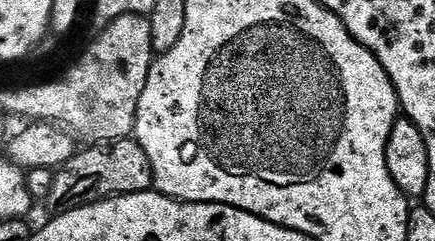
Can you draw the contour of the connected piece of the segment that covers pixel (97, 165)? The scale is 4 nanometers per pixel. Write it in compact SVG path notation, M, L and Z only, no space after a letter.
M134 137L119 139L110 145L91 145L88 151L76 150L65 165L57 169L57 199L59 195L60 212L72 211L114 195L132 195L150 191L153 187L153 173L145 149Z

